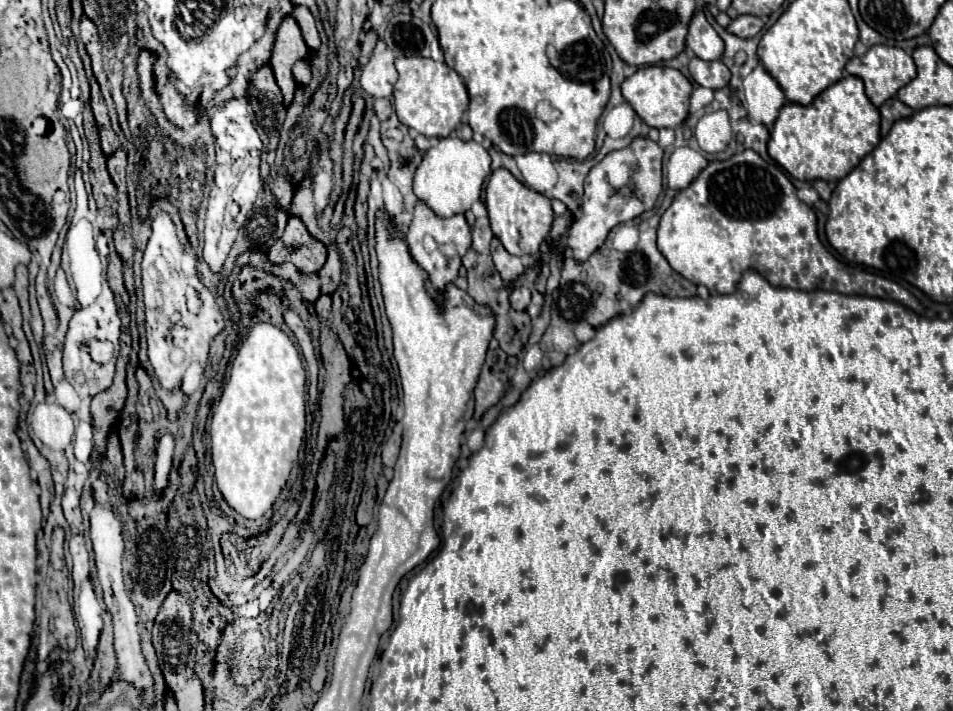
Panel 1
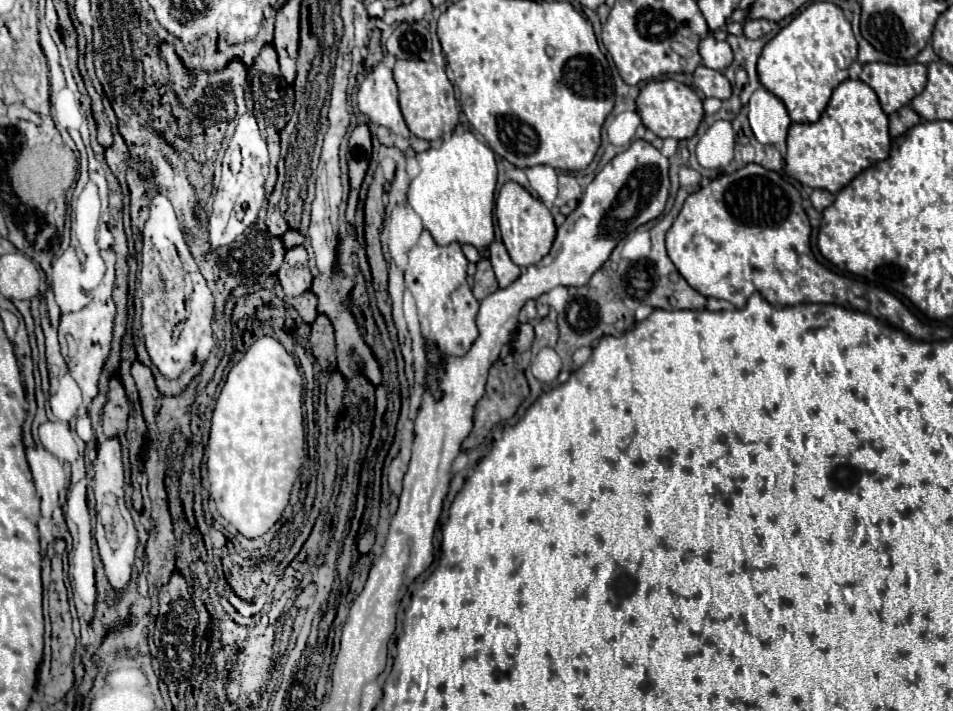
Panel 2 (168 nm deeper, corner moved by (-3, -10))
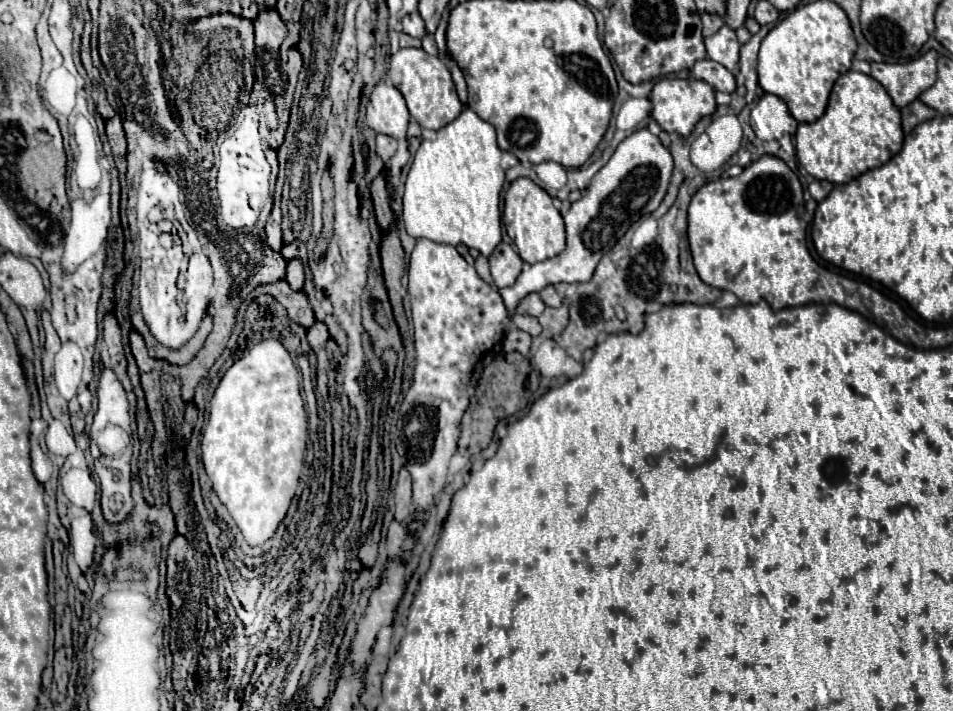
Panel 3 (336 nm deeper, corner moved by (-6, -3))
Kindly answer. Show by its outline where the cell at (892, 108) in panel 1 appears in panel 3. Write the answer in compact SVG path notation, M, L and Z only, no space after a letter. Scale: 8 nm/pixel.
M919 99L913 101L913 103L909 103L907 107L903 107L901 113L903 113L903 129L905 129L905 133L911 133L915 129L915 125L919 125L919 123L935 117L935 111L931 107L927 107Z

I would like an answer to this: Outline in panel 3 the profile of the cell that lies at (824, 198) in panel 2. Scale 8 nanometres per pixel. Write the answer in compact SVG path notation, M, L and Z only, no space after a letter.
M813 181L813 183L809 185L809 193L811 193L811 197L813 197L815 201L823 201L823 199L829 195L831 189L833 189L833 185L831 185L829 181Z

